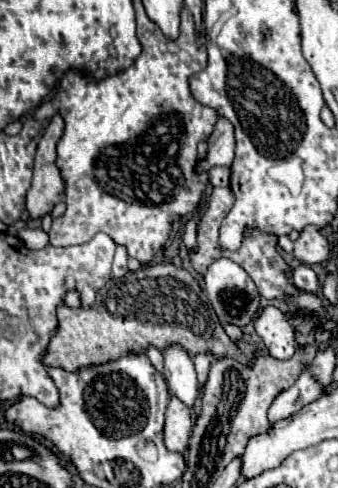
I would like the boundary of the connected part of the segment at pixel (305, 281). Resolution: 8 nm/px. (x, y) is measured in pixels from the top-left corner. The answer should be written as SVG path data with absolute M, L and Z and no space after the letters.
M299 265L297 269L293 269L291 281L295 283L295 287L299 287L299 289L303 289L307 293L317 293L321 289L319 277L315 275L315 271L309 265Z

